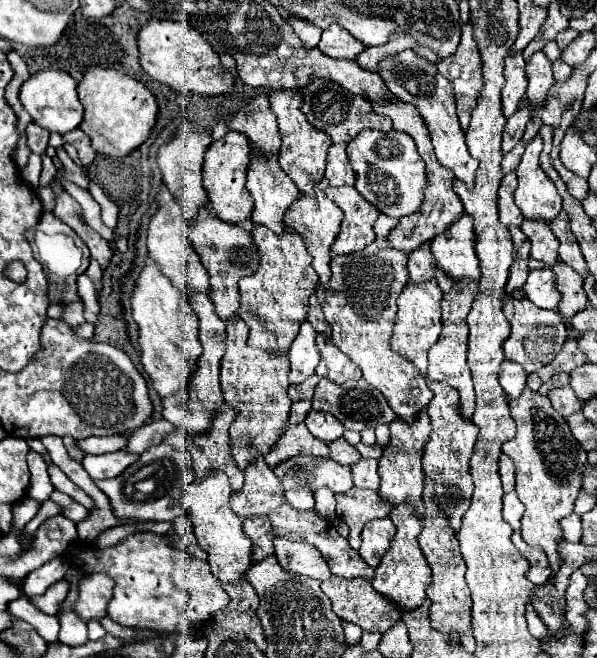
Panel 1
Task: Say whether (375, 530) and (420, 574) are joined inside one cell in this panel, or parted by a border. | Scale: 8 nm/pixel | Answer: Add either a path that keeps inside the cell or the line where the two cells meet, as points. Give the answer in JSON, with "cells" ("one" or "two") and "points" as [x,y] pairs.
{"cells":"two","points":[[375,568],[378,567],[382,557],[390,548],[391,540],[395,535],[395,525],[389,517]]}

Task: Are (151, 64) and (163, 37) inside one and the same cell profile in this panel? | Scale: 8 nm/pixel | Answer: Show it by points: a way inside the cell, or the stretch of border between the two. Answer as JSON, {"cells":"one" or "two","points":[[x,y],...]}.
{"cells":"one","points":[[144,63]]}

